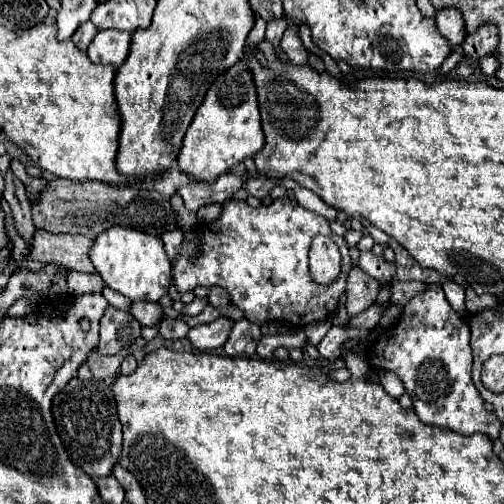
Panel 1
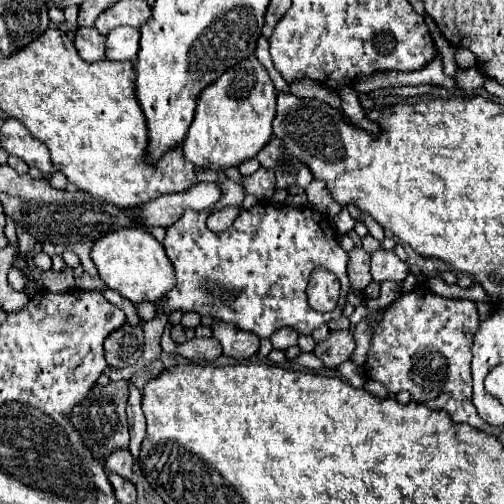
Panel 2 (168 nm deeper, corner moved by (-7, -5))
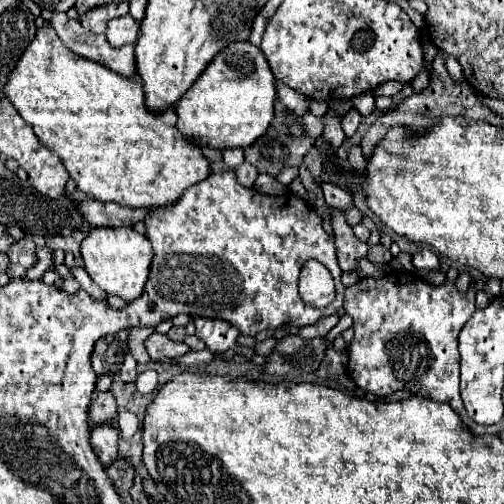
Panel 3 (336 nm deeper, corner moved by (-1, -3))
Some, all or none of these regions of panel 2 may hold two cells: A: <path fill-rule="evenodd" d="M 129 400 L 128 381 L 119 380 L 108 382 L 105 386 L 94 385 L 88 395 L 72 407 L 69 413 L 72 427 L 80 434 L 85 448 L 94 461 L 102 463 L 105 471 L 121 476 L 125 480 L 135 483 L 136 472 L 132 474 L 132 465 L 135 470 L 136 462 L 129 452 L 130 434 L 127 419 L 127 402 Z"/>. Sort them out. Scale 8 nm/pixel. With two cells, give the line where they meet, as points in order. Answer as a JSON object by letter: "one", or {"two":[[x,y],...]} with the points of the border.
{"A":{"two":[[127,450],[114,451],[105,460],[104,464]]}}

